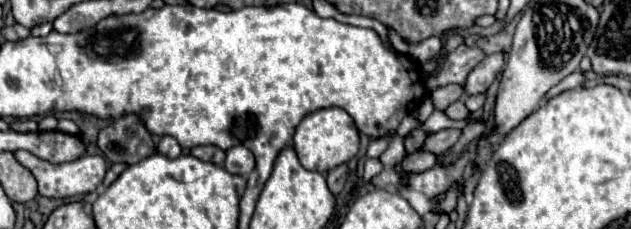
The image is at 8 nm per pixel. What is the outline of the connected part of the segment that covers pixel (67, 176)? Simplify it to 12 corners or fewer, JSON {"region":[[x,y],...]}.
{"region":[[28,151],[16,159],[32,171],[44,197],[92,193],[108,163],[100,155],[52,165]]}

